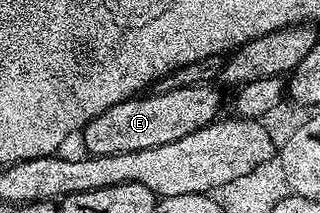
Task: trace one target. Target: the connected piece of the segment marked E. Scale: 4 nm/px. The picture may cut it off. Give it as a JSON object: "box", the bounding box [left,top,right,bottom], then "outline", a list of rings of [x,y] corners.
{"box":[81,83,223,154],"outline":[[[205,83],[169,92],[143,93],[113,105],[113,109],[105,109],[81,132],[86,154],[133,153],[137,149],[153,149],[153,145],[169,145],[169,141],[197,133],[197,129],[215,122],[220,114],[223,99],[214,89],[212,84]]]}

